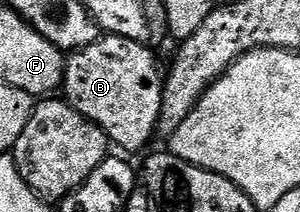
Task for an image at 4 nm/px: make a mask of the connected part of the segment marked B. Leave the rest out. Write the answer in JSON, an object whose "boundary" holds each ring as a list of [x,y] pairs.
{"boundary":[[[105,35],[86,49],[70,52],[65,67],[65,84],[63,86],[64,100],[72,105],[89,121],[94,121],[99,128],[109,136],[110,142],[117,145],[126,154],[137,153],[140,149],[150,148],[149,140],[157,133],[157,124],[161,121],[161,108],[163,107],[163,91],[165,90],[165,77],[161,65],[152,48],[140,45],[126,37]]]}

